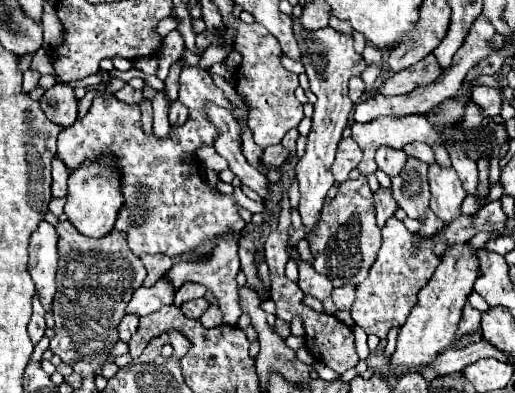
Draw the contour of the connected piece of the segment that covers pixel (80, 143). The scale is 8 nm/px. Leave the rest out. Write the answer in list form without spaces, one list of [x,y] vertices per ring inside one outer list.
[[[184,66],[180,76],[192,76],[192,100],[188,102],[190,116],[184,126],[172,128],[170,136],[164,140],[142,132],[138,104],[124,104],[114,96],[94,98],[88,114],[78,118],[58,136],[58,154],[70,170],[86,158],[94,158],[104,152],[118,158],[116,164],[122,170],[124,206],[114,228],[128,234],[128,246],[138,256],[158,252],[178,256],[194,252],[206,238],[220,236],[228,230],[240,232],[244,228],[244,220],[238,216],[236,204],[252,212],[264,212],[264,206],[260,202],[252,202],[240,188],[236,188],[234,196],[224,196],[204,186],[200,176],[204,171],[198,171],[201,170],[201,163],[196,160],[196,148],[212,144],[216,136],[216,128],[206,120],[204,102],[228,108],[237,120],[239,116],[235,114],[234,105],[224,98],[222,90],[214,86],[208,70]]]

